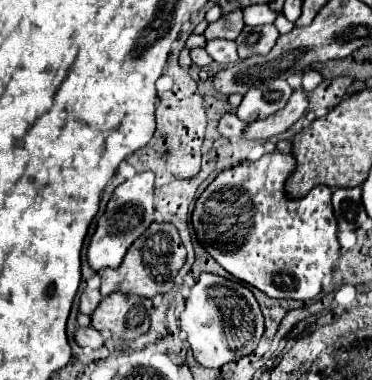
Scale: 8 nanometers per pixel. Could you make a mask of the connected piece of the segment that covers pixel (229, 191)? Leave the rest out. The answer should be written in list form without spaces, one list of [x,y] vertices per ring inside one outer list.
[[[280,151],[222,171],[198,197],[192,213],[192,225],[202,247],[236,279],[264,291],[268,297],[312,301],[322,291],[324,277],[334,271],[334,265],[340,259],[338,223],[330,203],[332,189],[328,185],[318,185],[300,199],[288,197],[284,185],[294,171],[294,155]]]

